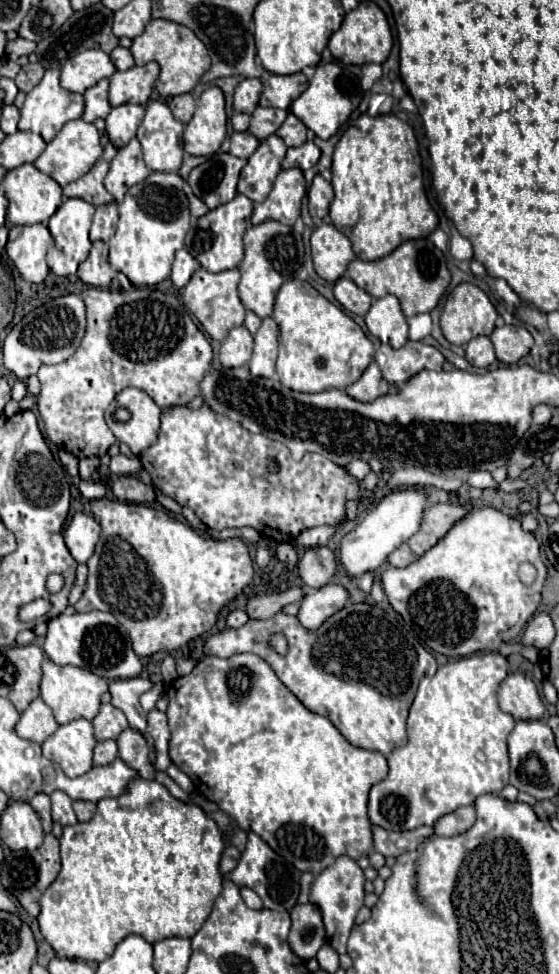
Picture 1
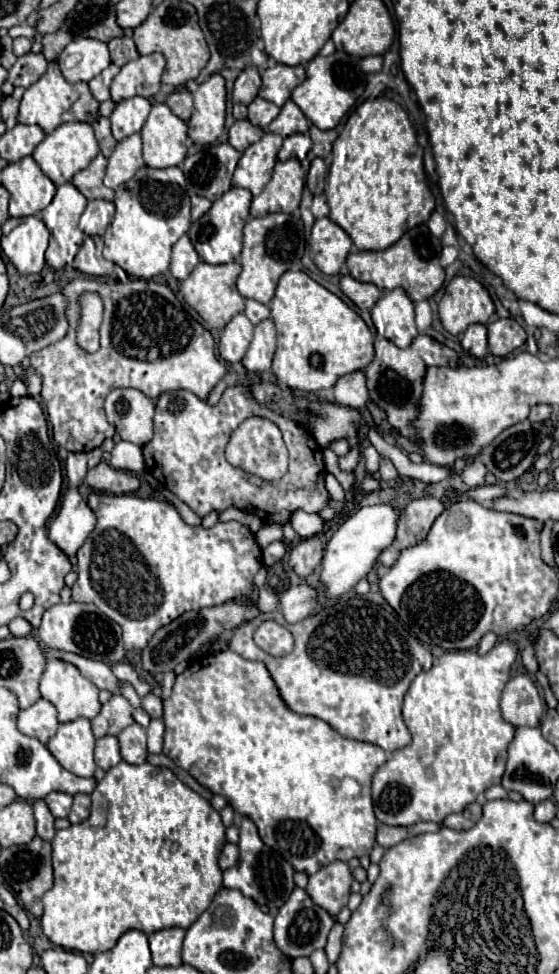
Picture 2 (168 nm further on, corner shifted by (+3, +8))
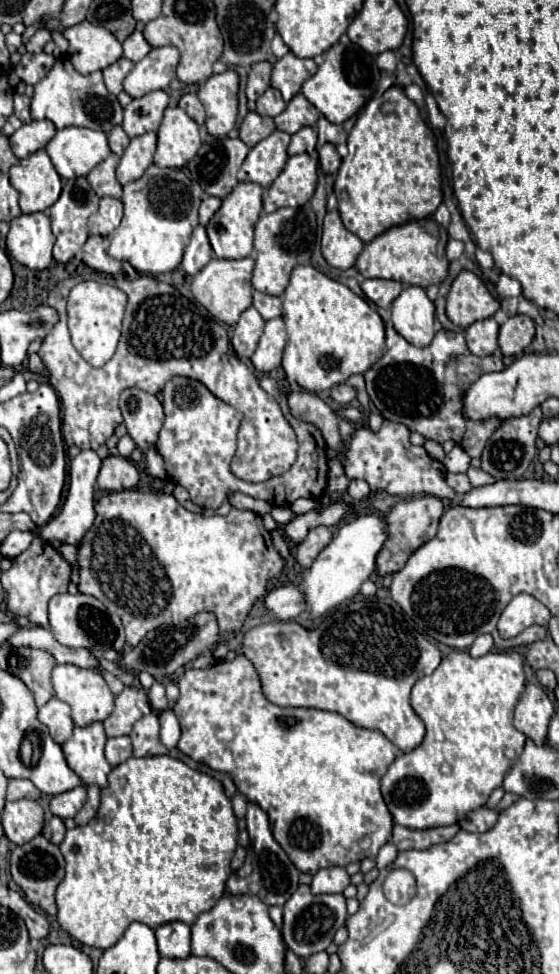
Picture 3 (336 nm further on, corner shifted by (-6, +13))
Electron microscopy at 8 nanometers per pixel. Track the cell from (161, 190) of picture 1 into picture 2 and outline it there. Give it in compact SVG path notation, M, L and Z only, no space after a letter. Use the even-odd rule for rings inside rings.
M176 166L170 168L140 168L136 172L136 176L132 180L128 180L126 184L122 184L116 190L116 214L112 224L108 226L104 238L104 258L112 260L114 264L118 264L126 274L130 274L132 278L144 278L150 280L152 276L158 276L162 272L168 270L170 264L170 250L172 244L184 236L190 228L190 198L186 194L186 178L184 172Z

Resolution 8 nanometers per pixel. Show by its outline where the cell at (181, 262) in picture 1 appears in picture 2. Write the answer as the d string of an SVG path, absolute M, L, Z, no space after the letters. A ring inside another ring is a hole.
M182 236L174 246L172 246L172 262L170 262L170 272L174 278L184 280L190 276L194 266L200 262L192 242L188 236Z

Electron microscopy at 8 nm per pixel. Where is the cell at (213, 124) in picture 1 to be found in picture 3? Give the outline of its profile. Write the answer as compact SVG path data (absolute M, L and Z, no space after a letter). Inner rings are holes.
M229 69L221 75L211 75L199 89L199 101L207 111L207 131L213 137L225 137L237 121L237 91L239 75Z

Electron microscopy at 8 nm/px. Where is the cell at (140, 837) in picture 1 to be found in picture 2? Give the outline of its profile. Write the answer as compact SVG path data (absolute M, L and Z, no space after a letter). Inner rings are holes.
M120 762L118 766L110 768L98 780L96 790L92 792L92 812L90 812L90 816L80 824L72 824L66 830L58 830L54 840L52 840L54 886L42 896L42 904L44 904L44 914L42 914L42 920L40 920L42 922L42 932L50 938L52 944L62 946L66 950L100 954L100 952L110 950L116 944L116 940L132 928L136 928L144 934L152 934L152 932L158 932L158 930L168 930L168 928L184 928L186 930L210 906L214 894L222 886L222 870L218 866L218 854L220 854L224 844L226 844L226 836L224 836L224 824L220 820L220 814L208 804L208 800L204 800L192 788L184 786L168 768L152 766L148 762L144 762L140 766Z

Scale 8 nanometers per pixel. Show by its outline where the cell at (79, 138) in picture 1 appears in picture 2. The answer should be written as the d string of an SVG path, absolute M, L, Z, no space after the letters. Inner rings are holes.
M64 122L40 142L40 148L36 148L32 158L38 162L42 172L56 186L62 186L62 184L70 182L76 172L84 170L98 152L100 152L100 148L98 148L98 142L94 138L92 126L88 122Z

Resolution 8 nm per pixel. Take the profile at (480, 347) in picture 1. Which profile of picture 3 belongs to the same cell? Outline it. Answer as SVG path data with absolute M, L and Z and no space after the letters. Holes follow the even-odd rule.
M491 317L477 321L465 329L467 347L477 357L487 357L497 349L497 335L499 335L499 325Z

